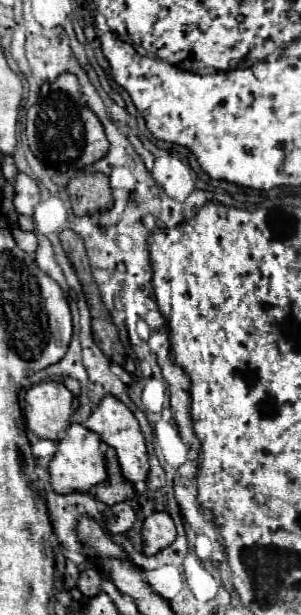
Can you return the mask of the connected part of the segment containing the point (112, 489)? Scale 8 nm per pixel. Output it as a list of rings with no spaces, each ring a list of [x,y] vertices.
[[[104,447],[104,457],[106,457],[108,479],[94,489],[94,497],[106,505],[114,505],[114,503],[132,499],[134,497],[134,485],[124,481],[122,473],[120,473],[118,459],[116,459],[116,451],[112,447]]]

